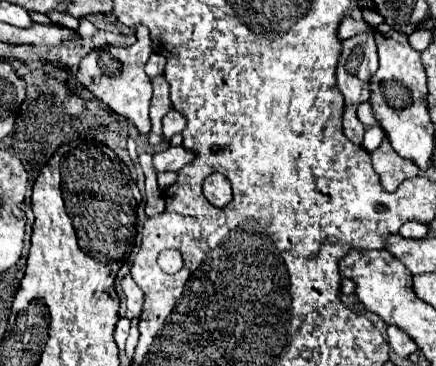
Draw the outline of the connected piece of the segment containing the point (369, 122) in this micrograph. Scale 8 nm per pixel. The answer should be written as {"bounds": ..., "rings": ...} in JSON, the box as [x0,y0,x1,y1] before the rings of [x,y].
{"bounds":[356,103,376,127],"rings":[[[362,103],[360,107],[356,107],[356,117],[364,123],[364,127],[372,127],[372,125],[376,125],[376,119],[372,117],[370,103]]]}

